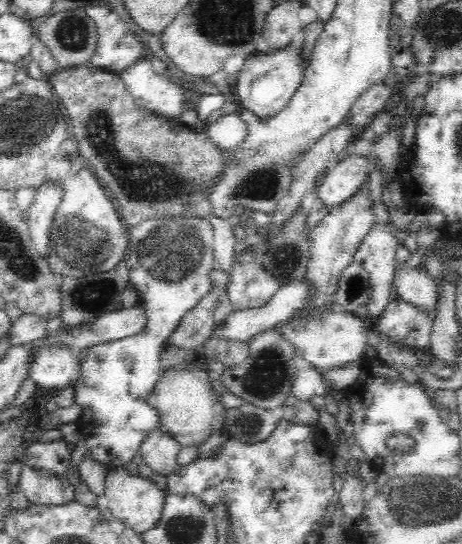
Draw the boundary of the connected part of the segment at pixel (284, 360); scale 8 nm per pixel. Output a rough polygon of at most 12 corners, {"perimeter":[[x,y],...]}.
{"perimeter":[[272,328],[217,378],[264,410],[283,408],[299,360]]}

